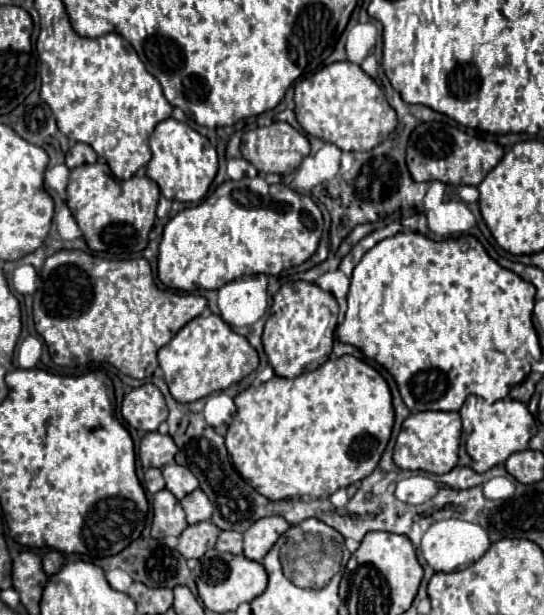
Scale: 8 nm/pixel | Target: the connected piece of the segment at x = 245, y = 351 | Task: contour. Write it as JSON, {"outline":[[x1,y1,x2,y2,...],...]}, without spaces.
{"outline":[[210,314,210,316,198,316,190,320,164,348,158,350,158,362,160,362,160,368,164,370,164,380,170,388,172,398,176,402,194,402,198,398,204,398,212,392,230,388,236,382,240,382,244,376,248,376,258,366,258,354,244,336,232,332,232,328,220,316]]}

